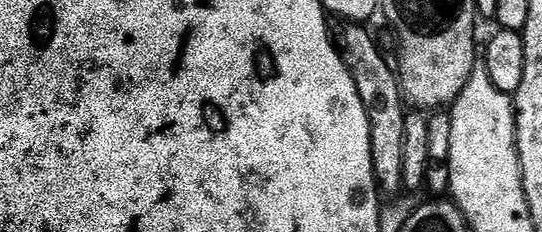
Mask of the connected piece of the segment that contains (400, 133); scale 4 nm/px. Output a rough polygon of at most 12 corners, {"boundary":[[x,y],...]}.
{"boundary":[[334,19],[330,42],[368,115],[374,182],[403,192],[399,74],[365,24]]}

